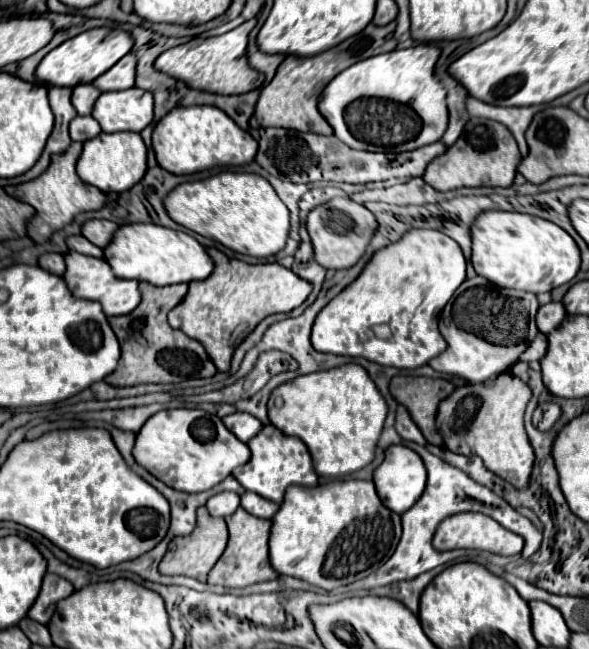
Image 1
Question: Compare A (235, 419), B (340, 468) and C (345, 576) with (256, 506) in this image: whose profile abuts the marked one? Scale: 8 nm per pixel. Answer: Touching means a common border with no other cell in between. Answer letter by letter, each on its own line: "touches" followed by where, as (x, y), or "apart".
A: apart
B: apart
C: touches (276, 512)

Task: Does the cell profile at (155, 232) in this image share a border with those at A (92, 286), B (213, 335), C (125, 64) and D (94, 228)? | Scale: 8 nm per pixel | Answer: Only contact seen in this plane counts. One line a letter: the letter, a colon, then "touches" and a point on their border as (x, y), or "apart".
A: touches (118, 276)
B: touches (211, 271)
C: apart
D: touches (111, 237)

